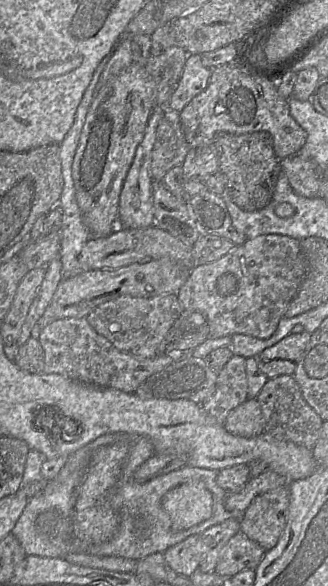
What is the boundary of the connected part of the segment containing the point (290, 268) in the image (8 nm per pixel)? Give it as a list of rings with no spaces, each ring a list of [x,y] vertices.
[[[267,234],[246,240],[217,261],[196,265],[176,295],[183,308],[201,312],[209,326],[209,338],[245,334],[259,339],[273,335],[280,319],[297,294],[307,273],[307,262],[298,239]]]

